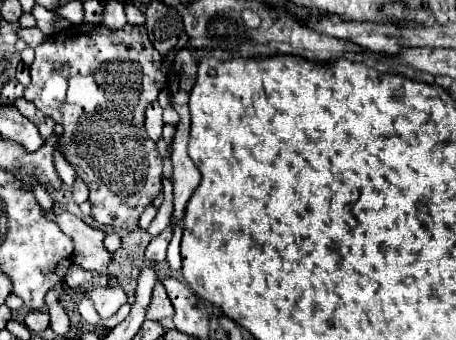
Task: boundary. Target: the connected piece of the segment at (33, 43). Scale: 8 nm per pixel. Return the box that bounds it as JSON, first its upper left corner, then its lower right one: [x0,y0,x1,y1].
[17,27,45,47]

